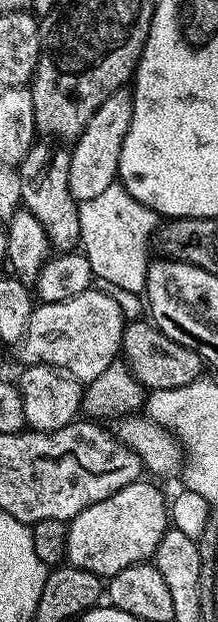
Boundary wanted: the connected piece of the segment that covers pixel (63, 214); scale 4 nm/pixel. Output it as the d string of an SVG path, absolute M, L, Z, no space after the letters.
M36 142L17 167L21 179L21 202L41 223L50 246L58 252L70 252L80 244L79 203L69 189L71 154L65 147L57 146L60 144L44 142Z

